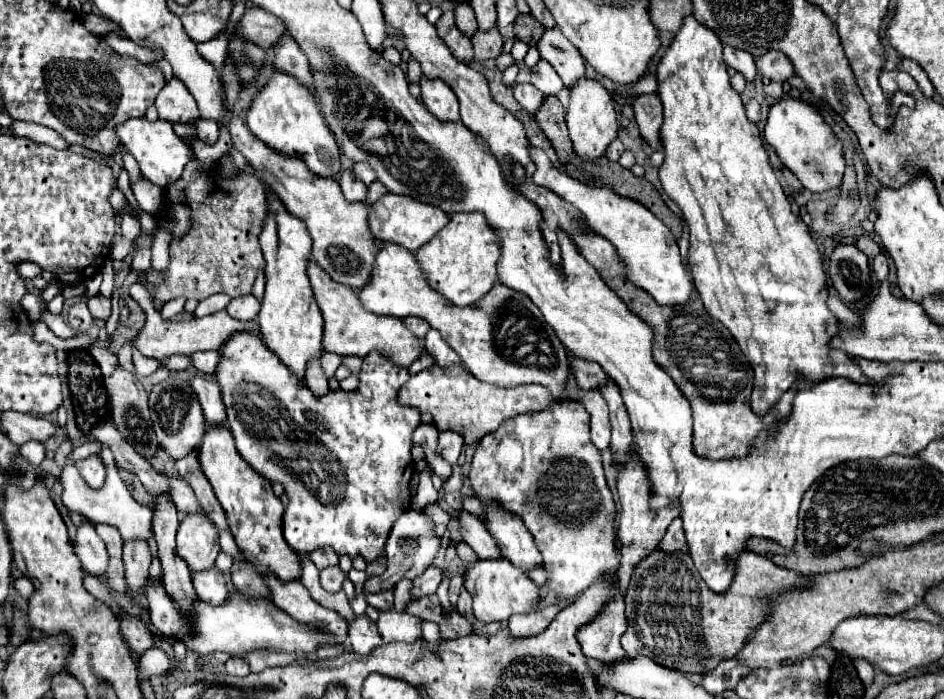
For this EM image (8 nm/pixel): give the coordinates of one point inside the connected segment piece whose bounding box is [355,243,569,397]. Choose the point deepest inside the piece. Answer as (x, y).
(503, 340)

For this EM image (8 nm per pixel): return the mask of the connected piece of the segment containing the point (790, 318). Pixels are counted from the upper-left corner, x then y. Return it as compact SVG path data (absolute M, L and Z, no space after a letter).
M693 15L685 17L683 19L683 25L679 27L677 35L673 37L671 45L667 47L665 55L661 57L659 65L657 65L657 71L655 71L655 77L657 77L657 95L663 103L663 125L659 129L659 137L661 137L661 151L665 153L665 161L663 165L659 167L659 179L661 179L661 187L665 189L665 193L681 207L683 211L683 217L689 225L689 231L691 231L691 247L689 247L689 265L693 269L693 281L695 281L695 289L705 305L705 309L711 313L711 317L715 317L721 325L725 325L733 339L737 341L737 345L741 347L743 355L747 357L747 361L751 363L753 371L755 371L755 387L753 387L753 393L751 393L751 407L755 409L755 413L759 415L765 415L779 399L781 395L793 385L793 381L797 379L805 379L805 381L821 381L821 379L827 379L827 377L847 377L855 383L865 383L867 377L863 375L863 371L859 369L859 365L855 365L851 361L851 357L843 351L833 351L827 347L829 339L833 335L839 333L839 321L833 317L833 313L827 309L825 305L825 299L827 299L827 275L823 271L823 261L821 261L821 255L817 251L817 245L815 241L811 239L811 233L807 229L807 225L797 217L793 215L791 211L791 205L777 181L777 177L773 175L771 171L771 165L769 165L769 157L767 157L767 151L761 143L761 135L759 135L759 129L755 123L751 123L745 115L745 107L743 107L743 101L741 101L741 95L731 87L731 77L727 73L727 65L721 57L721 51L723 51L723 43L719 41L719 37L709 29L705 27L703 23L699 23Z

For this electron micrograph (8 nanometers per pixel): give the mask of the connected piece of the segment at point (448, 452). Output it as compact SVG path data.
M445 431L439 435L439 445L437 445L437 453L451 465L457 463L459 455L463 449L463 437L453 433L453 431Z

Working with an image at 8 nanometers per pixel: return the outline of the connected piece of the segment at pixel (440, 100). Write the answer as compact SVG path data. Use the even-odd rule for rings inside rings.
M421 77L419 87L423 105L439 117L439 121L459 121L459 101L443 81L429 81Z

